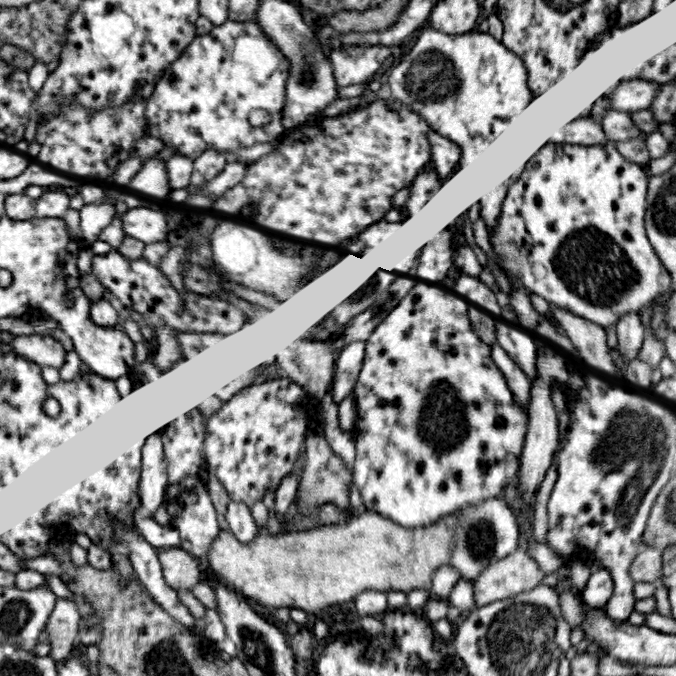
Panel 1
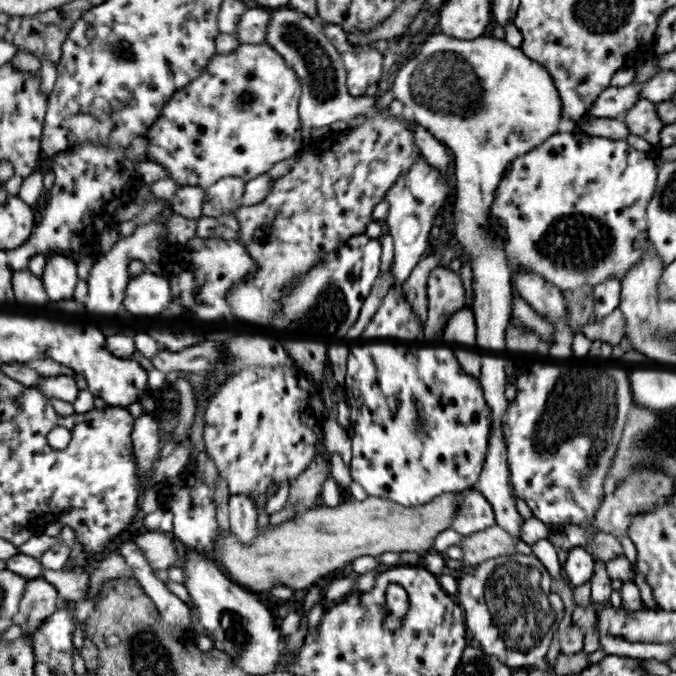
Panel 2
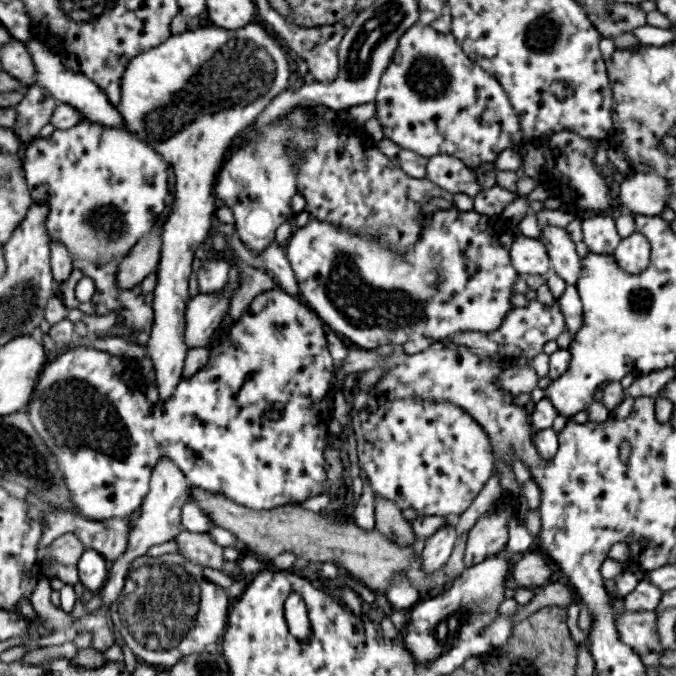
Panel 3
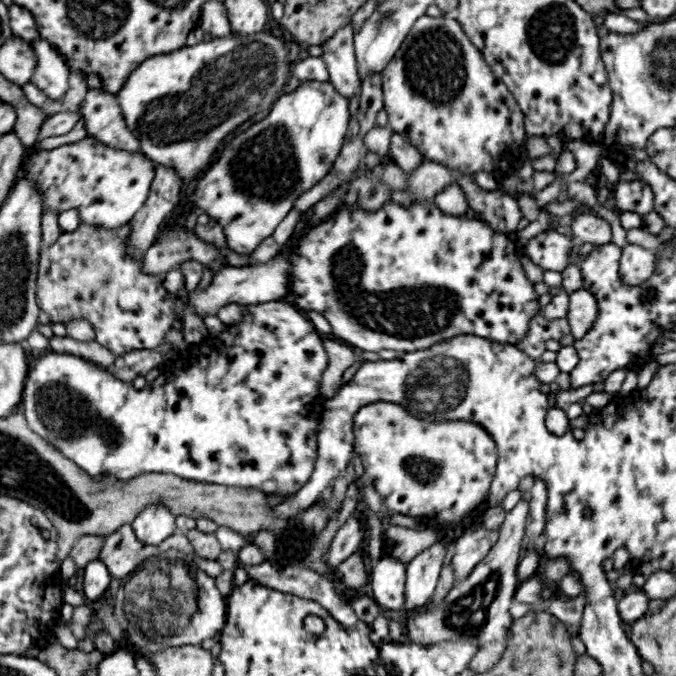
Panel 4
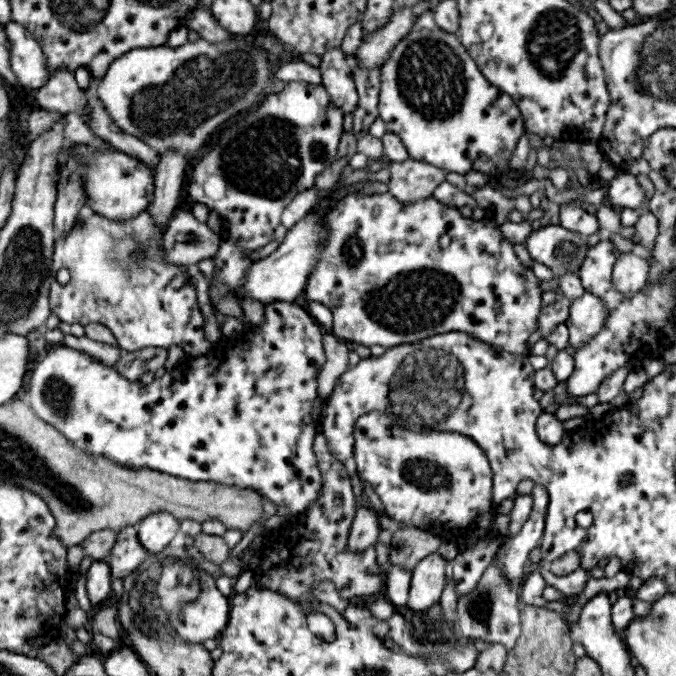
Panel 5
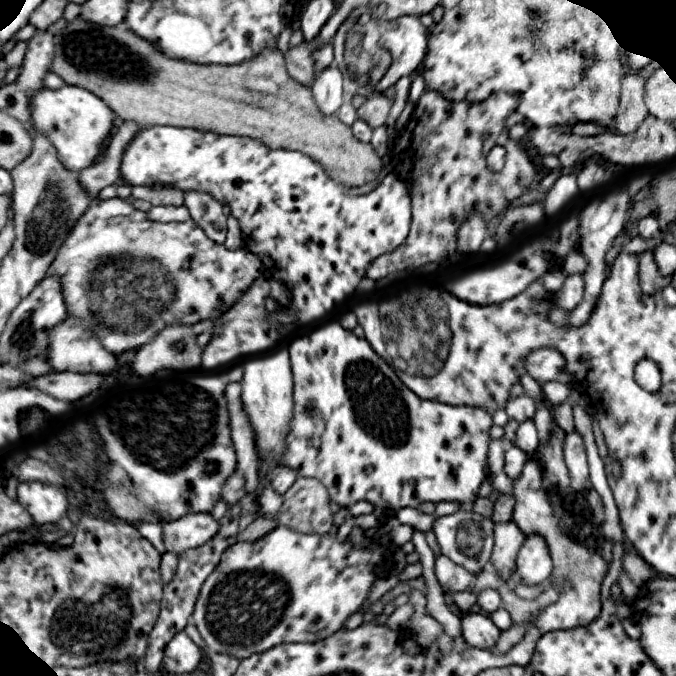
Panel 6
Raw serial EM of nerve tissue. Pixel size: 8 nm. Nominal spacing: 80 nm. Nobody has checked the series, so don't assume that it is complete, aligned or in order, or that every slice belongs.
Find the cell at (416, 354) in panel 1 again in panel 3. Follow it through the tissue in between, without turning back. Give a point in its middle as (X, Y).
(253, 425)

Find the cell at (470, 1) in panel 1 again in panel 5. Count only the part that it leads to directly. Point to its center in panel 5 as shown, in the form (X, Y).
(231, 8)

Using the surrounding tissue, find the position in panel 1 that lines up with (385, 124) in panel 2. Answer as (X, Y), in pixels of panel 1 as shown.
(382, 120)

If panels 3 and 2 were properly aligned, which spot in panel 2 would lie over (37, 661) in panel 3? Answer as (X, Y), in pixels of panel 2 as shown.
(630, 665)

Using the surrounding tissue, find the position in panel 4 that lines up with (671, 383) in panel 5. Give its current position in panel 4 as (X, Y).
(675, 372)

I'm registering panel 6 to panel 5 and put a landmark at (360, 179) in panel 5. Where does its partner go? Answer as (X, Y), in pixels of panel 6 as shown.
(266, 476)

